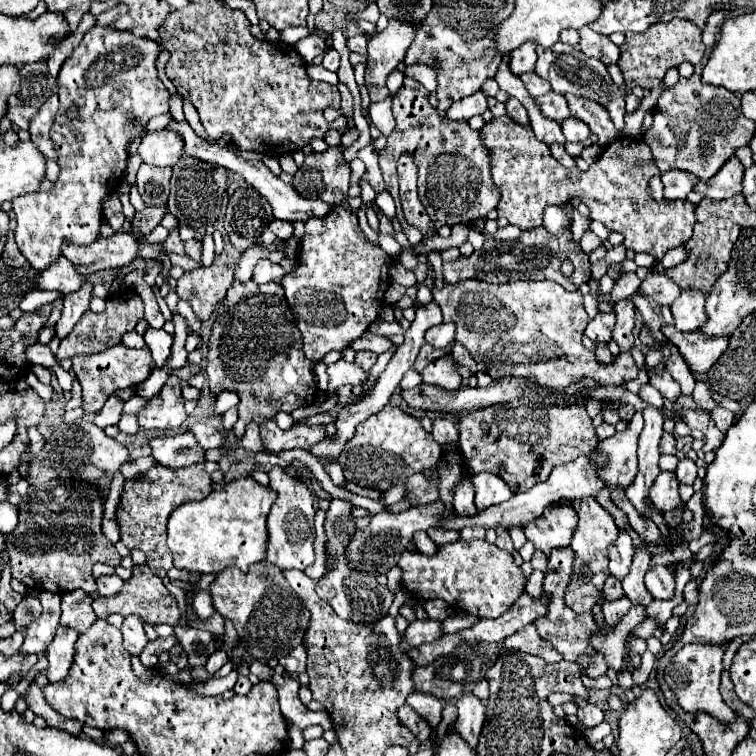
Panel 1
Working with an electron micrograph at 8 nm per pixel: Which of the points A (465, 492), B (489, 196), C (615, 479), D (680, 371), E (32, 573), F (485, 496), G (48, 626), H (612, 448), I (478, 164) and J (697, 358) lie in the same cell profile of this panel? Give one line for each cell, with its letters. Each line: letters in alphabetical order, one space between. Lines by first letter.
A
B I
C H
D
E
F
G
J

